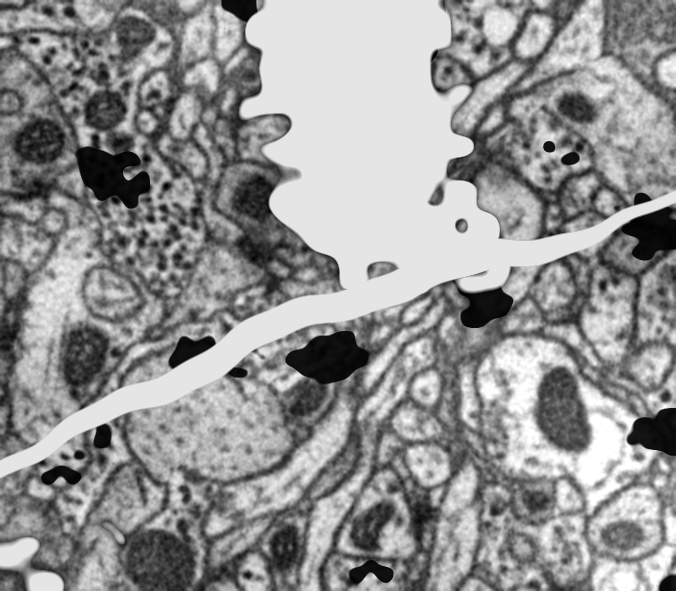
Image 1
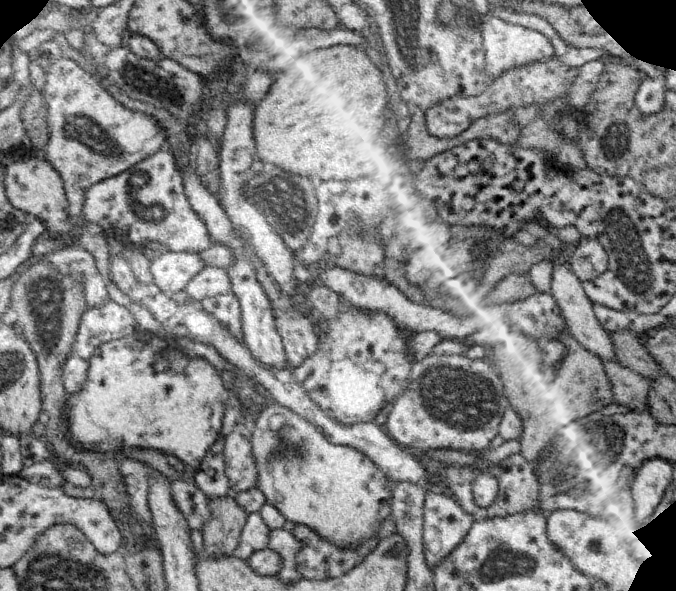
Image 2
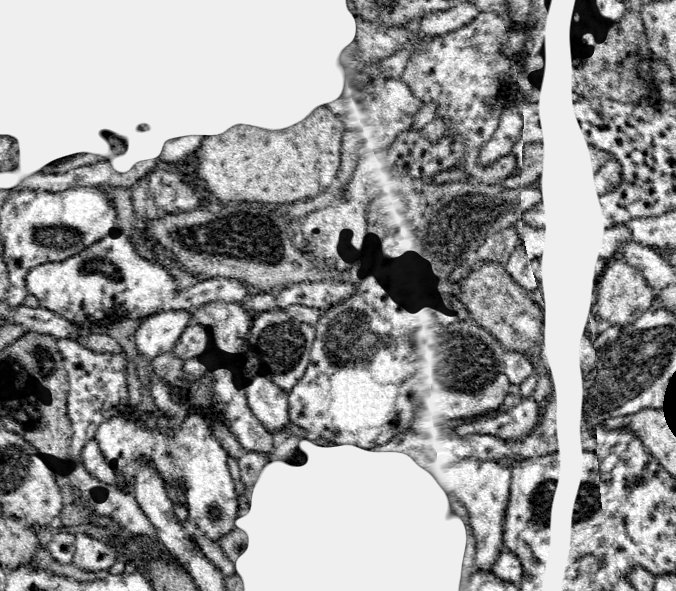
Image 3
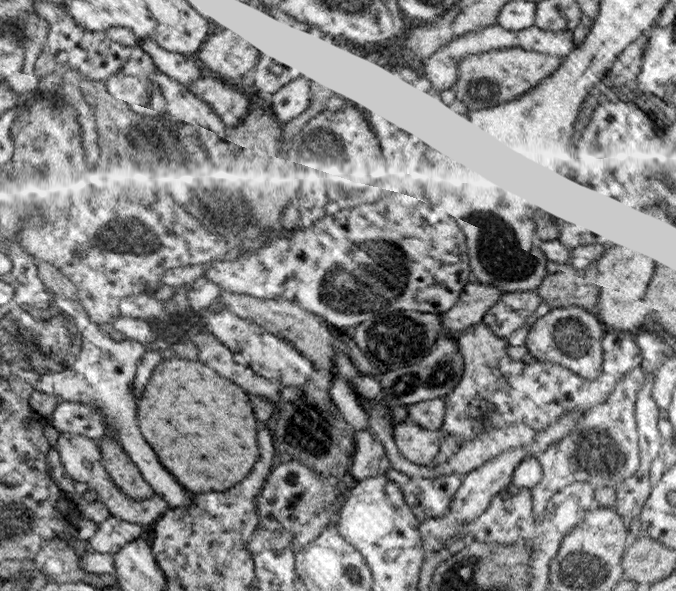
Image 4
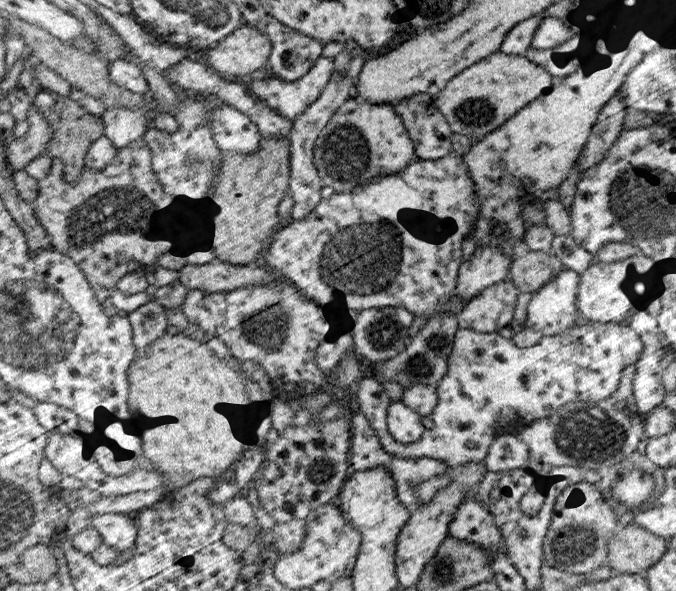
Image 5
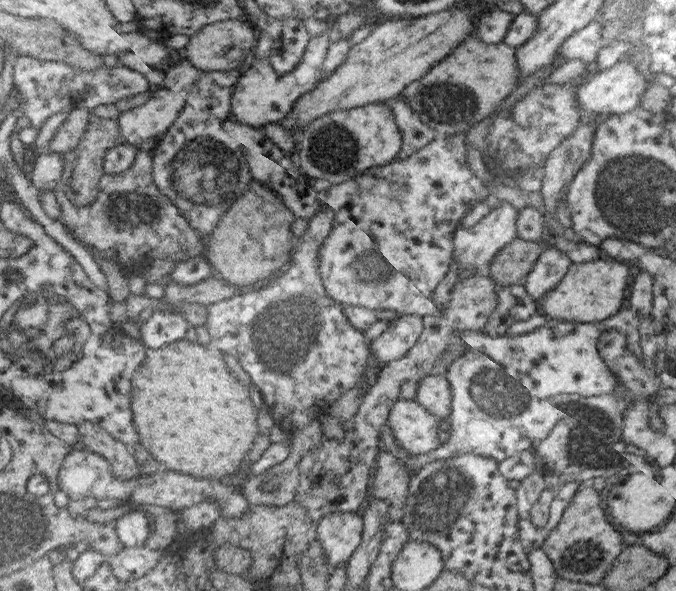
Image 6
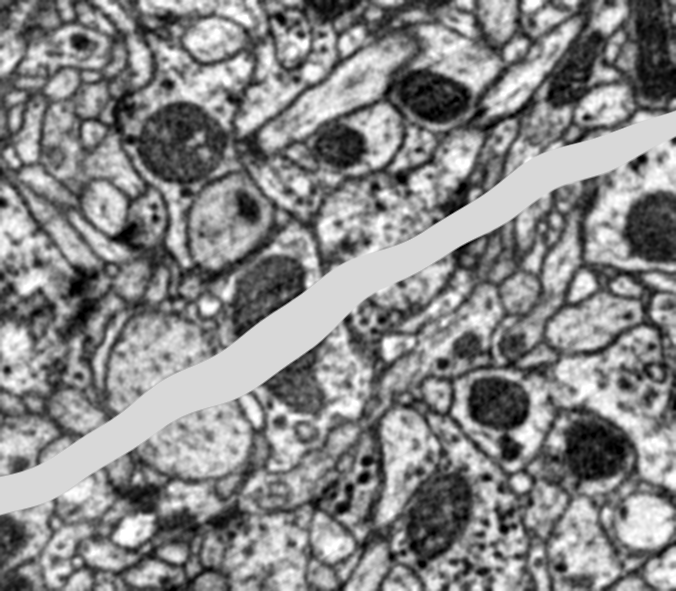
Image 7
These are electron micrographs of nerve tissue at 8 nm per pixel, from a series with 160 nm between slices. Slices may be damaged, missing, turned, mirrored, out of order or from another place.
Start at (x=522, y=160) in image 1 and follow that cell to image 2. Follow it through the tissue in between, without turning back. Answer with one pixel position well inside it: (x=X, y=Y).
(x=318, y=559)

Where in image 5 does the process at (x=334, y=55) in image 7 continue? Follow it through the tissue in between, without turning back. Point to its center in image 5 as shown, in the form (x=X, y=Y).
(x=289, y=99)

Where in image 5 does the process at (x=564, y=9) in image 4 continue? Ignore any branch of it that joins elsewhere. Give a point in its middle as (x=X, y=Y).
(x=552, y=33)

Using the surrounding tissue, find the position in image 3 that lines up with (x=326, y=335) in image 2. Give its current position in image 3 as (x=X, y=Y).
(x=319, y=355)

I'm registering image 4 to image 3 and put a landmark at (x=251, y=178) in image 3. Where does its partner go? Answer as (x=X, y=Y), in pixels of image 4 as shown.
(x=241, y=441)

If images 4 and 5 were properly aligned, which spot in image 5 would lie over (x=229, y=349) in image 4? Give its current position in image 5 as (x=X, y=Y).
(x=224, y=326)

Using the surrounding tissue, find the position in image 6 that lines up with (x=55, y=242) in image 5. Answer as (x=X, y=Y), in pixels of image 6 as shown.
(x=66, y=251)

